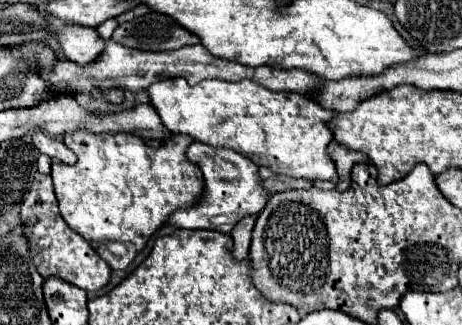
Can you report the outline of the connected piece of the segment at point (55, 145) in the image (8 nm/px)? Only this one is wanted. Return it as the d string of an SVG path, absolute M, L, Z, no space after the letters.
M42 130L34 132L34 134L32 134L32 140L34 140L34 146L36 146L42 154L46 154L46 156L50 156L50 158L58 158L58 160L64 162L64 164L74 164L74 162L76 162L74 152L68 150L62 140L50 138L50 136L48 136L46 132L42 132Z

